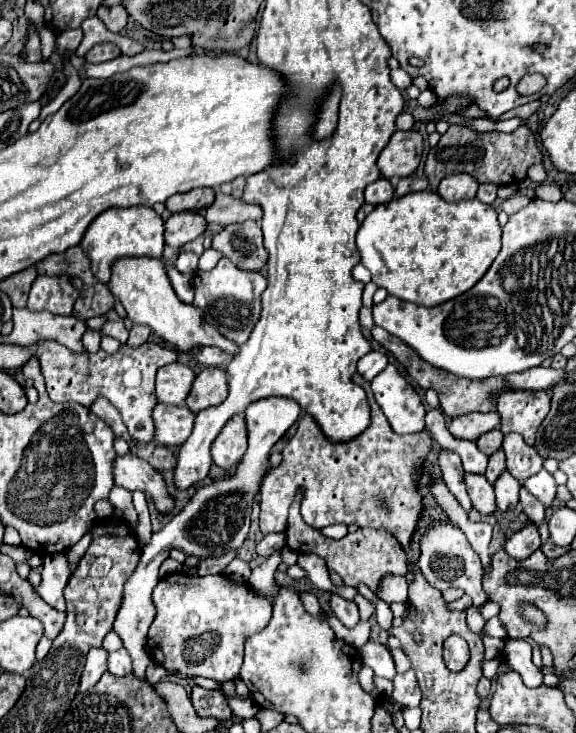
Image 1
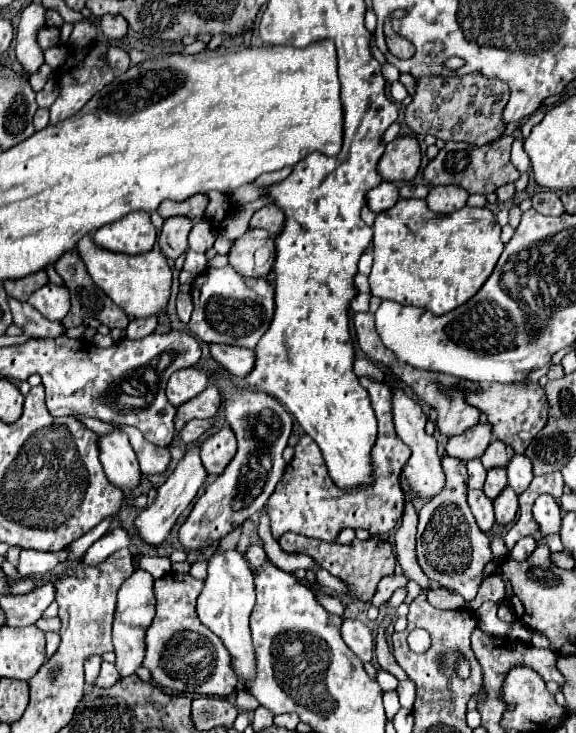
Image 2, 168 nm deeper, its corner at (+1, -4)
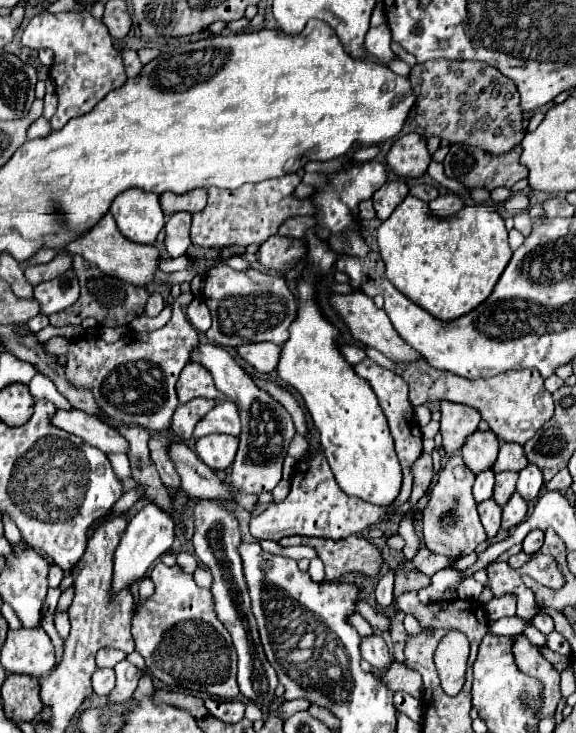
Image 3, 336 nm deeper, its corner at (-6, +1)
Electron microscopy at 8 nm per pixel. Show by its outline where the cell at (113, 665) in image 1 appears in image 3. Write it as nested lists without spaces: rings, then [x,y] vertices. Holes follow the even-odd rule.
[[[96,669],[92,675],[92,687],[96,695],[108,695],[116,685],[114,669]]]

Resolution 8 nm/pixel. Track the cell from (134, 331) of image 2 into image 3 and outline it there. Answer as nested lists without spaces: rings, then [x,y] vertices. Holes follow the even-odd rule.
[[[152,293],[150,299],[148,299],[148,303],[146,303],[144,315],[148,315],[148,317],[156,317],[162,309],[164,309],[164,299],[162,299],[162,295],[160,295],[160,293]]]

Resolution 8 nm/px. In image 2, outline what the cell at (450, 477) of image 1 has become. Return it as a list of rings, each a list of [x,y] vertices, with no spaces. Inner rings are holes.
[[[443,458],[445,488],[423,504],[419,510],[419,538],[417,560],[429,580],[437,580],[443,588],[459,592],[465,602],[477,596],[477,588],[483,580],[483,568],[493,558],[489,550],[489,538],[479,530],[469,504],[467,504],[467,468],[457,458]]]

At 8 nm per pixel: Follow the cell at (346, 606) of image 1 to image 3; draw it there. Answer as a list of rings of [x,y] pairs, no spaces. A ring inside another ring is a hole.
[[[380,635],[362,637],[360,651],[362,651],[362,657],[368,663],[372,663],[372,667],[376,667],[376,669],[384,669],[384,665],[388,665],[392,661],[388,645],[384,643],[384,639]]]

